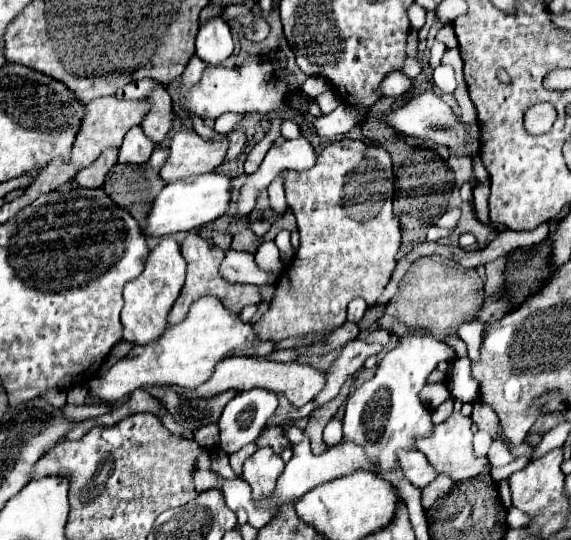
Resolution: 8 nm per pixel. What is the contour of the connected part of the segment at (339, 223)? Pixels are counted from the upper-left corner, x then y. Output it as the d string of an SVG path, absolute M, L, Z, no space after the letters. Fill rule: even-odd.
M340 140L340 142L332 142L320 156L316 166L313 166L308 172L282 172L280 174L284 178L284 188L286 188L286 198L288 204L298 220L298 232L300 232L300 248L294 256L294 260L290 262L290 266L284 270L282 278L276 284L276 294L274 300L270 304L270 310L262 316L260 322L254 324L254 330L258 336L262 336L262 340L272 340L272 342L280 342L284 338L290 336L306 336L306 334L328 334L334 328L342 326L346 320L346 306L350 300L354 298L364 298L368 306L376 304L376 300L380 298L380 294L384 292L386 284L390 282L390 276L396 268L396 252L400 248L400 226L398 226L398 218L392 212L392 198L394 198L394 176L392 176L392 160L390 154L384 148L374 148L372 144L364 144L360 140Z

